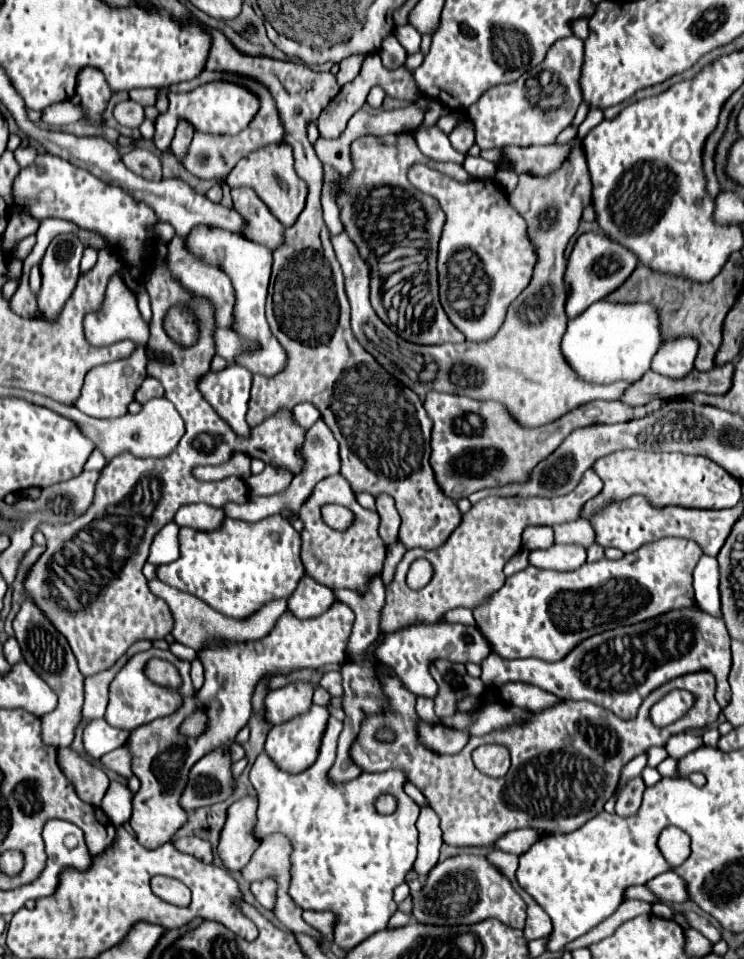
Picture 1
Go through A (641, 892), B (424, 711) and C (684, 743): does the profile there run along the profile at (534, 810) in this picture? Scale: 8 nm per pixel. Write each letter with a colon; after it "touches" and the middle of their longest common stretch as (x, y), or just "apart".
A: apart
B: touches (416, 710)
C: touches (677, 734)

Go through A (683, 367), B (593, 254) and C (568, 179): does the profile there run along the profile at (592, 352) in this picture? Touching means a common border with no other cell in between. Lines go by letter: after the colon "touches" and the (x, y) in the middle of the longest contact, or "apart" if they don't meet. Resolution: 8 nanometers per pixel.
A: touches (653, 355)
B: touches (586, 308)
C: touches (575, 370)

